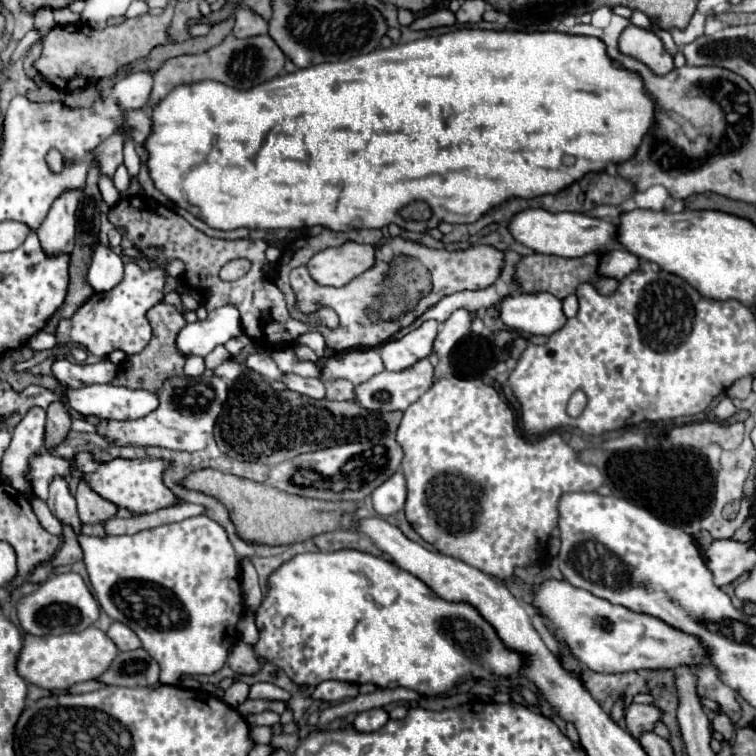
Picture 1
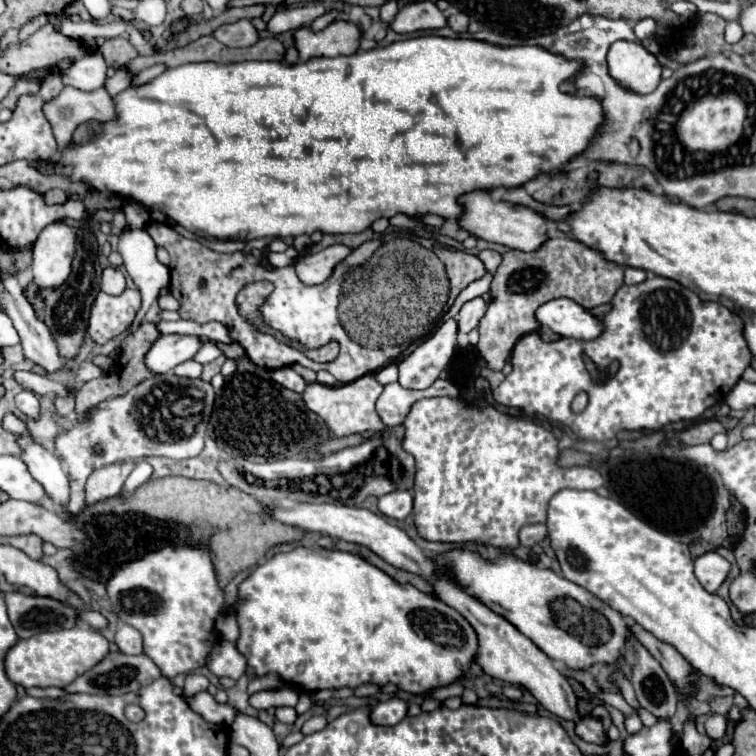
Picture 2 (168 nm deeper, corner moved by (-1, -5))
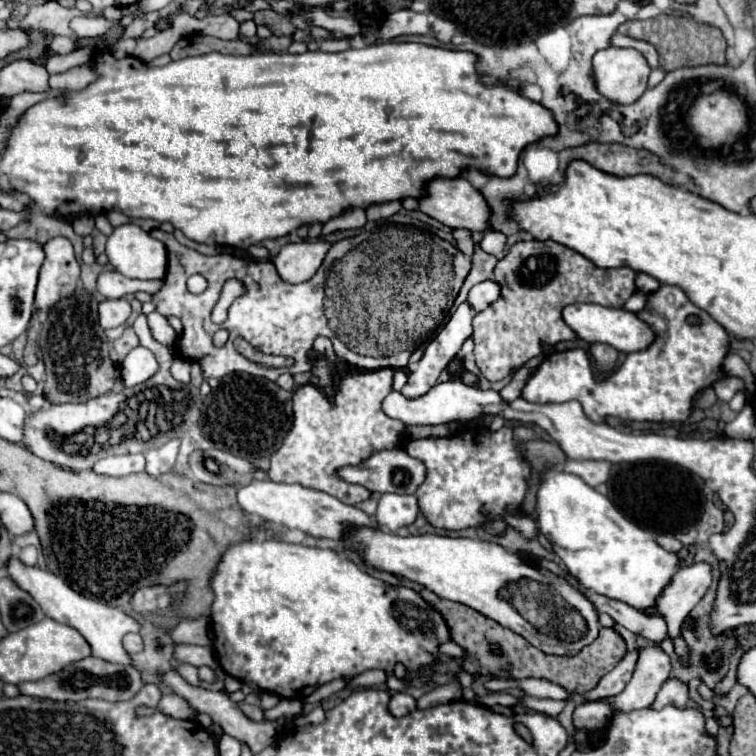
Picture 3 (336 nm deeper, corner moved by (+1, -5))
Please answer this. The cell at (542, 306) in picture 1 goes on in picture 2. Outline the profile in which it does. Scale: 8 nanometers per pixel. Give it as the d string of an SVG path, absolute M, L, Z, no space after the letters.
M554 299L536 311L536 319L562 337L590 341L602 335L602 321L572 299Z

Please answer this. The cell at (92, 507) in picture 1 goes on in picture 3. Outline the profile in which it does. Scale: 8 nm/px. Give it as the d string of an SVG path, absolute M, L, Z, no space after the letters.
M136 453L136 455L114 455L114 457L106 457L100 459L92 471L98 475L112 475L112 477L124 477L130 473L140 473L144 471L144 455Z

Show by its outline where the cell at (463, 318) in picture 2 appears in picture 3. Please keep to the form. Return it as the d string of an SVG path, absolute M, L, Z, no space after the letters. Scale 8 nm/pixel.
M482 281L478 285L474 285L468 293L468 303L470 307L474 307L476 313L484 311L492 301L496 301L500 295L500 285L494 281Z

